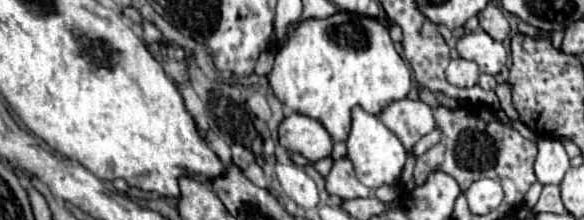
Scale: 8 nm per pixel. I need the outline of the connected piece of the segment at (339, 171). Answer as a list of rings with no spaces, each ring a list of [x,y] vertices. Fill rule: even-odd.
[[[342,157],[338,161],[334,161],[332,171],[326,177],[326,191],[330,195],[340,197],[342,201],[348,199],[356,199],[356,197],[368,197],[370,189],[366,189],[354,173],[352,161],[348,157]]]

